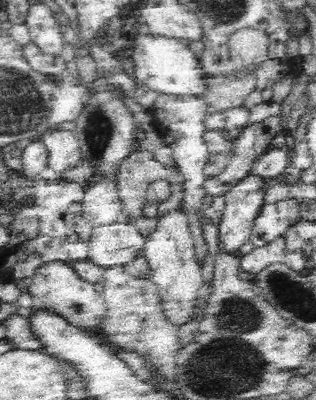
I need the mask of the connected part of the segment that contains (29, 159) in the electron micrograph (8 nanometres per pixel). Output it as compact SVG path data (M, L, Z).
M40 139L29 143L23 148L21 155L23 175L30 178L40 177L54 183L61 181L61 176L47 167L48 155L46 145Z

